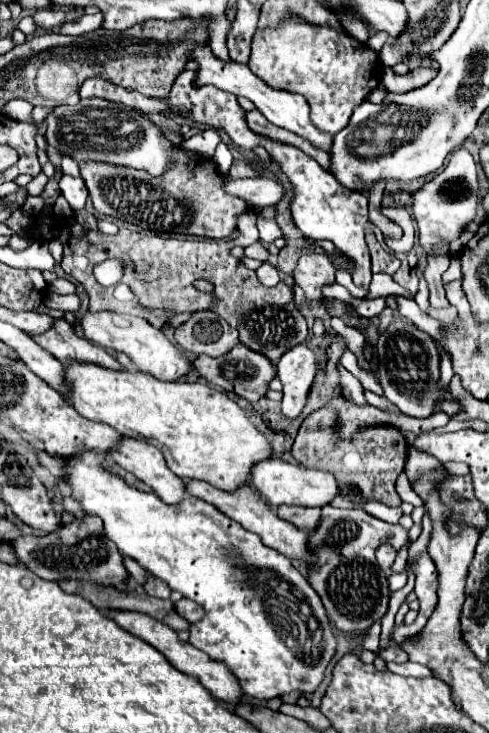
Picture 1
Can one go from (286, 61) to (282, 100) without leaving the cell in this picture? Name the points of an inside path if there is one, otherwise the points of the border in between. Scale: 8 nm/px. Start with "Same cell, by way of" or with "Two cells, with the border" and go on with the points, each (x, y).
Two cells, with the border (248, 64), (252, 73), (261, 77), (262, 81), (268, 83), (270, 87), (301, 93), (306, 98), (310, 108), (310, 121), (319, 130), (333, 136)

